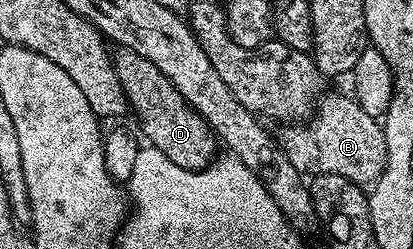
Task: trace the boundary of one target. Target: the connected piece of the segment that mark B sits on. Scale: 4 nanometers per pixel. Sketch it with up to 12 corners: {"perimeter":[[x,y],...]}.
{"perimeter":[[349,95],[324,98],[283,140],[313,175],[376,185],[389,158],[385,130]]}

